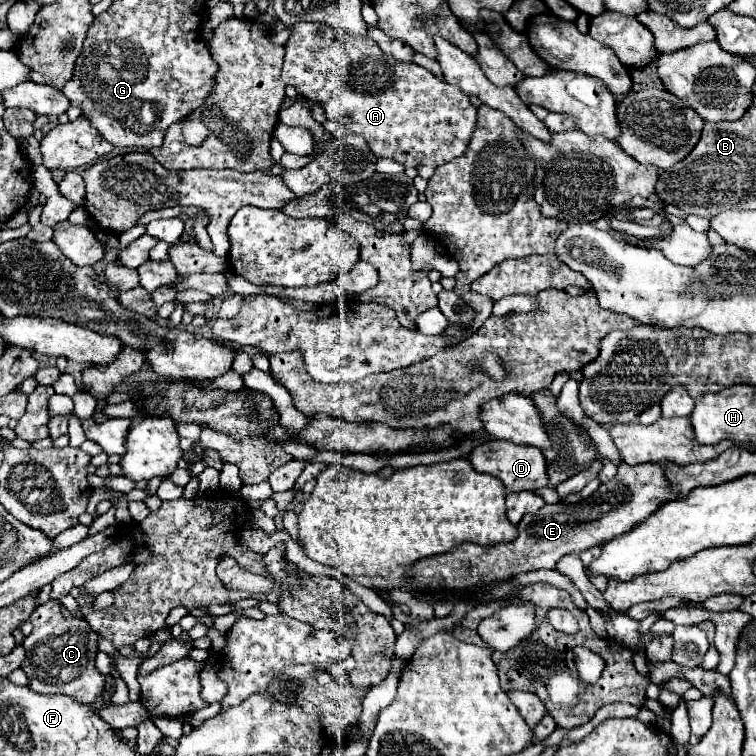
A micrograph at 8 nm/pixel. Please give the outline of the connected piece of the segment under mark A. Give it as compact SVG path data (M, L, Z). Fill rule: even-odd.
M294 23L290 27L290 39L286 41L284 49L286 57L282 67L282 81L296 87L302 97L320 101L328 119L338 121L352 133L362 135L376 157L394 159L404 167L438 167L466 151L476 123L476 107L460 87L446 83L432 71L412 61L396 61L394 55L386 55L378 43L366 35L346 35L344 31L334 31L322 23Z

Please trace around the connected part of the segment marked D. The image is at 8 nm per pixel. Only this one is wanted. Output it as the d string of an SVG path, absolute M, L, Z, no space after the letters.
M492 439L488 443L482 443L478 447L474 447L474 451L470 453L468 461L472 463L472 467L478 473L488 473L498 477L508 489L512 491L534 491L538 487L546 487L548 483L548 475L546 475L546 463L544 463L544 455L538 447L530 447L530 445L514 445L510 441L498 441Z

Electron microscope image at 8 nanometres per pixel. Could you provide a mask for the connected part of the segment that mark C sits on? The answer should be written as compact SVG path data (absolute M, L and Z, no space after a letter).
M52 599L32 611L30 623L34 629L22 643L26 649L22 669L30 679L28 687L44 695L62 693L78 699L80 703L94 703L104 691L104 675L94 667L94 657L98 653L98 633L90 629L86 619L70 615L60 601Z

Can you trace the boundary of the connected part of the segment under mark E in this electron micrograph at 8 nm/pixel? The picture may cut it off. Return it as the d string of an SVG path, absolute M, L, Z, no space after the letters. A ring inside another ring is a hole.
M620 463L616 477L610 483L602 483L592 497L578 503L560 501L554 505L544 505L536 515L526 515L520 521L518 537L512 543L492 547L462 543L450 553L418 561L410 571L414 579L410 589L470 589L496 579L512 579L526 571L554 569L562 555L580 555L582 551L588 551L592 547L598 547L600 543L612 541L614 537L628 533L674 497L676 491L670 487L664 465Z

